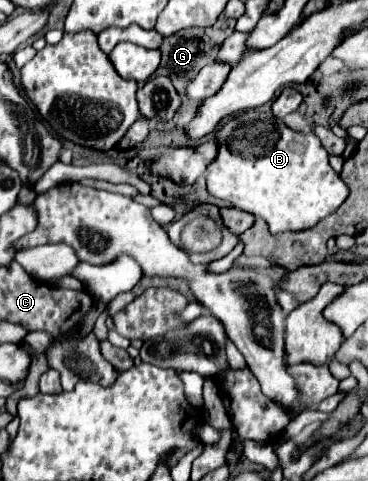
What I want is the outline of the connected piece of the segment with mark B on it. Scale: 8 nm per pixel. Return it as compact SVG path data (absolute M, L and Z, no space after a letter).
M259 108L247 110L229 118L221 130L215 132L219 142L219 156L207 166L207 190L211 196L229 202L233 208L245 210L253 216L263 218L269 224L273 234L287 230L307 230L313 228L319 220L335 212L347 198L349 188L339 178L339 174L327 162L327 150L321 146L319 138L311 132L297 132L287 128L271 112L261 112Z

